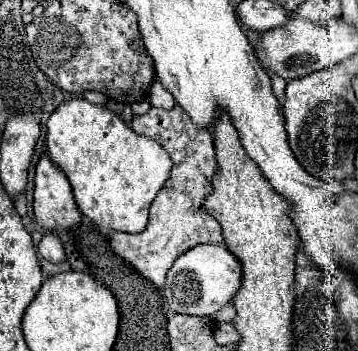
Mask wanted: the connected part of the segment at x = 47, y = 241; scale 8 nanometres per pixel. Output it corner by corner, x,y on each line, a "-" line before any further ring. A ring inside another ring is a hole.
45,234
41,238
41,242
37,244
37,250
49,262
61,262
61,260
65,260
63,244
61,244
61,240
55,234

